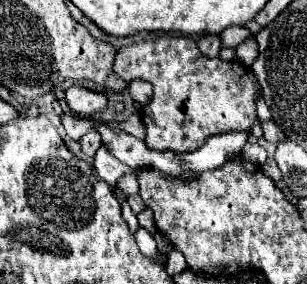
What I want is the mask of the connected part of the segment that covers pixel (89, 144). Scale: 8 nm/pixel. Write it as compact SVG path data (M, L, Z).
M90 130L80 138L80 146L86 156L94 156L96 150L102 146L102 138L100 138L100 134L96 134L96 130Z

